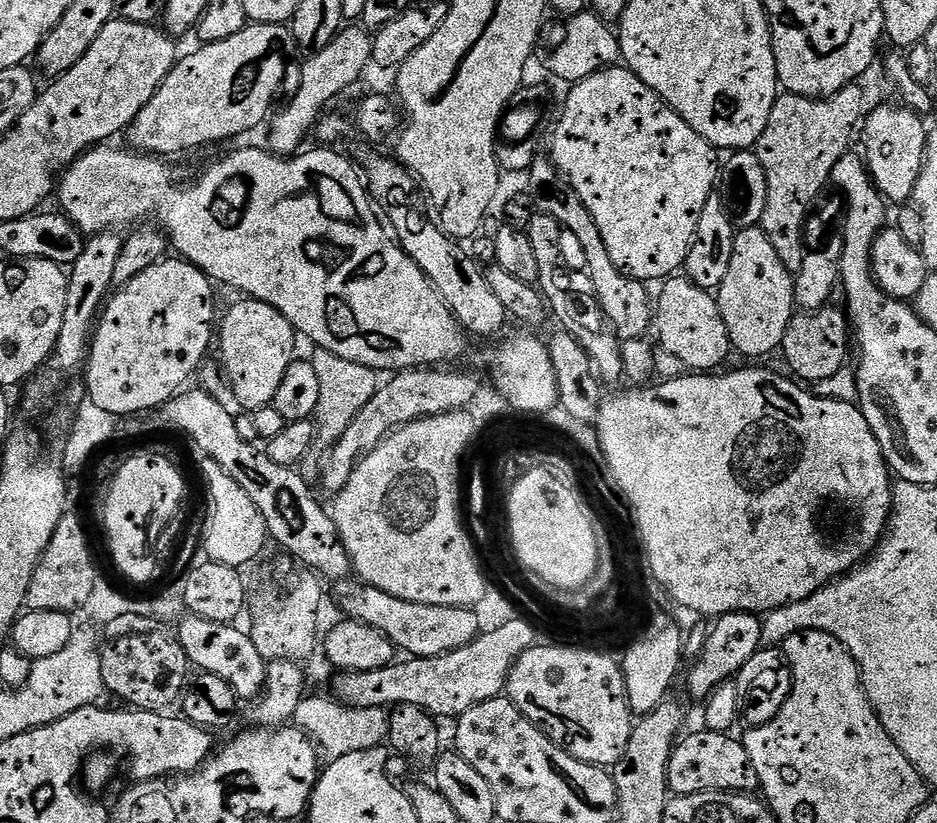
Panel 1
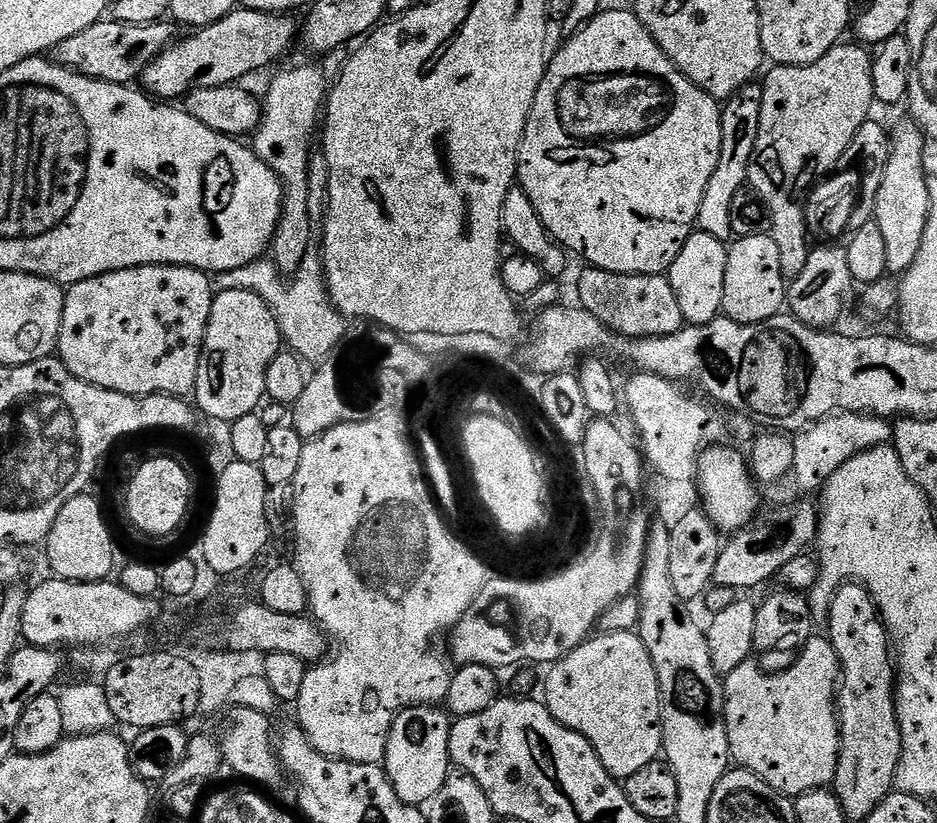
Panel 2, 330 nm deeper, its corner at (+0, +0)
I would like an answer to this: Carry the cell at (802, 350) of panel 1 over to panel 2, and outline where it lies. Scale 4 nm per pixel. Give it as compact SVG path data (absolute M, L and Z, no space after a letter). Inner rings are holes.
M820 244L816 247L809 251L802 274L789 283L786 304L796 320L810 328L826 330L839 320L846 298L851 296L856 283L850 274L847 247L840 244Z

